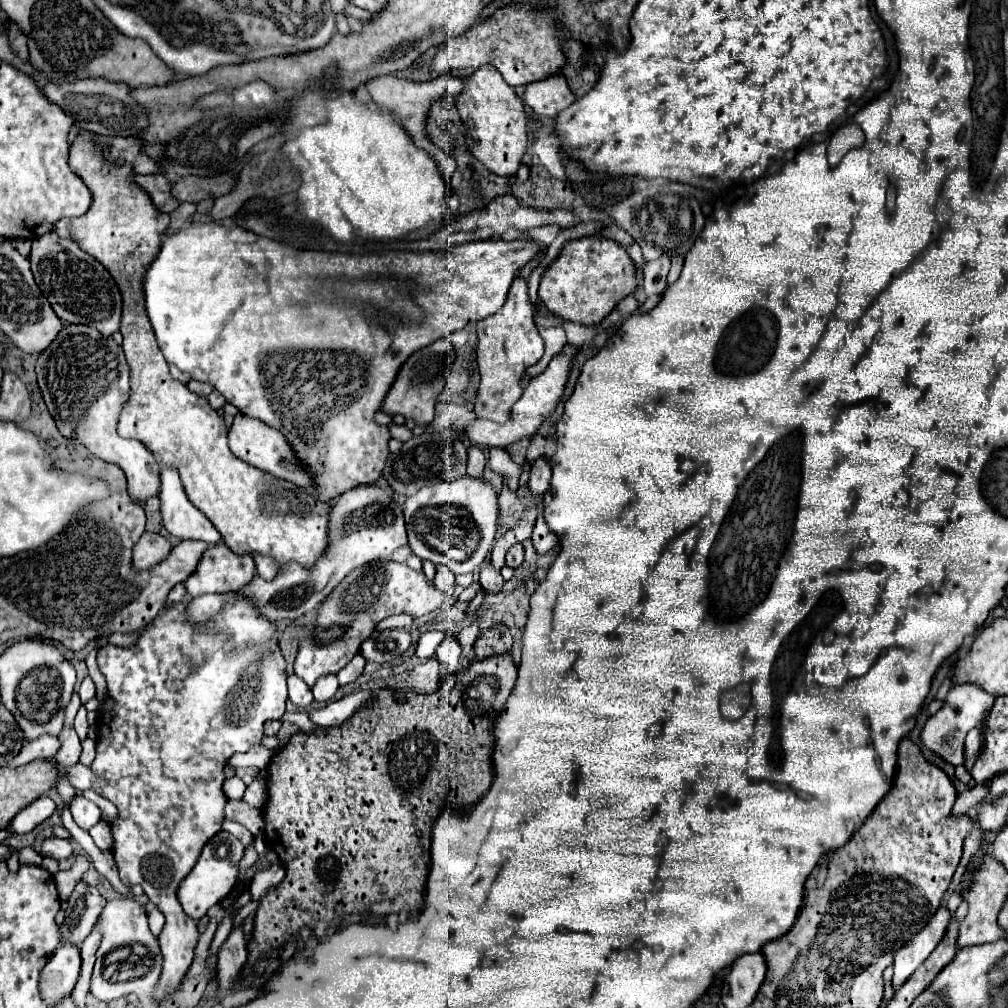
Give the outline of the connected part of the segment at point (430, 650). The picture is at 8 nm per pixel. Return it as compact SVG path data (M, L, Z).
M427 630L421 634L417 648L415 648L415 656L417 658L431 658L437 650L437 646L445 640L445 634L439 630Z

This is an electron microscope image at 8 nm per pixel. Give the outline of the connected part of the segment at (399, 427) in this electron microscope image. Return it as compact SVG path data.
M391 422L391 424L389 424L389 430L391 430L393 438L395 438L395 440L401 440L401 442L405 442L405 440L409 440L409 438L413 436L413 432L411 432L405 424L395 424L395 422Z

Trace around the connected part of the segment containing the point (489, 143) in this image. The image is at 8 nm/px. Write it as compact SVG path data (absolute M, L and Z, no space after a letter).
M485 64L467 78L463 92L457 96L457 108L471 134L469 150L473 156L497 176L515 176L527 150L527 114L515 88L503 80L497 68Z

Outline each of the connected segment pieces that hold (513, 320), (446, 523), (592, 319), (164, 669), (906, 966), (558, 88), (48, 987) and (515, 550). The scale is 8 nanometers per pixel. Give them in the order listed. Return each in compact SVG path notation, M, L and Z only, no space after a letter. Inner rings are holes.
M515 276L503 308L493 316L477 322L477 336L477 364L481 386L475 400L475 414L479 418L505 422L509 418L511 406L521 398L521 378L525 370L537 364L543 356L543 338L539 336L539 330L533 322L533 308L527 294L525 278Z
M463 476L449 482L437 482L421 488L405 502L405 522L411 550L421 560L443 564L449 560L463 562L477 548L491 548L497 532L499 494L485 478Z
M583 236L567 240L561 254L545 270L539 284L539 300L545 308L571 322L599 324L625 296L637 288L635 264L621 244L603 236Z
M187 596L183 602L177 602L177 604L171 604L167 606L145 630L139 632L139 638L137 642L131 646L131 648L119 648L119 646L113 646L113 644L107 644L103 648L99 648L97 652L97 664L99 664L99 670L101 674L105 676L107 680L107 694L109 698L115 702L113 704L113 710L111 710L111 718L109 722L105 720L101 724L99 720L99 726L97 726L97 756L91 764L93 768L93 774L99 778L93 782L93 790L111 800L117 810L119 810L119 816L115 818L115 822L111 824L111 834L113 834L113 856L115 856L115 862L117 862L117 868L119 868L119 878L123 884L131 886L131 884L141 884L147 898L163 912L165 916L165 926L159 934L159 946L161 946L161 954L163 954L163 972L161 972L161 978L159 978L159 990L163 990L163 994L169 994L173 992L179 982L183 980L185 972L189 970L191 966L191 960L193 960L193 950L197 946L197 938L199 938L199 932L197 932L197 922L193 918L189 918L179 900L177 900L177 888L181 884L181 880L185 878L185 874L197 864L197 858L203 850L203 846L221 830L221 822L225 818L223 814L223 808L227 804L227 796L223 792L223 782L225 782L225 766L229 762L229 758L235 754L235 752L247 752L253 744L259 744L261 738L263 738L263 724L267 720L281 720L281 716L285 714L285 704L287 704L287 674L285 674L285 658L281 654L281 648L277 644L277 626L275 622L267 620L261 616L259 608L245 596L237 596L237 598L231 598L225 602L221 614L219 614L219 620L215 622L215 626L195 626L189 622L189 618L185 616L185 608L187 608L187 602L191 602L193 598Z
M939 906L935 916L929 920L929 924L913 940L909 940L903 948L897 950L895 962L893 962L893 968L895 968L893 988L895 990L901 988L905 984L905 980L917 970L917 966L923 964L927 960L927 956L937 948L937 944L941 942L941 938L947 932L951 918L953 918L953 914L945 906Z
M557 74L547 80L529 84L525 88L523 100L535 114L555 118L561 110L569 108L575 102L575 96L569 90L565 78L561 74Z
M63 942L41 970L39 990L47 1006L53 1006L53 1002L59 1002L71 994L79 978L79 970L81 970L79 948L69 942Z
M521 542L513 544L513 546L507 550L507 566L519 568L519 566L521 566L521 560L523 560L523 554L525 554L523 544L521 544Z

